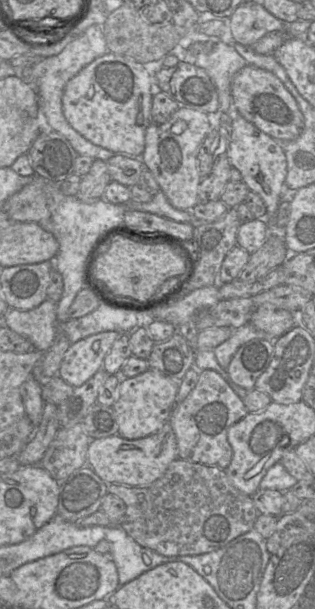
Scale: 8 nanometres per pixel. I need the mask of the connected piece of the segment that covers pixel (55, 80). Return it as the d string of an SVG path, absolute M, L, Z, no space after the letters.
M89 23L79 38L69 43L58 55L45 58L40 63L34 65L32 72L36 79L38 106L45 115L49 128L64 136L78 155L88 156L94 160L103 160L105 162L116 154L91 143L70 126L63 114L62 99L64 88L68 81L84 67L107 52L108 48L102 26L97 23Z

